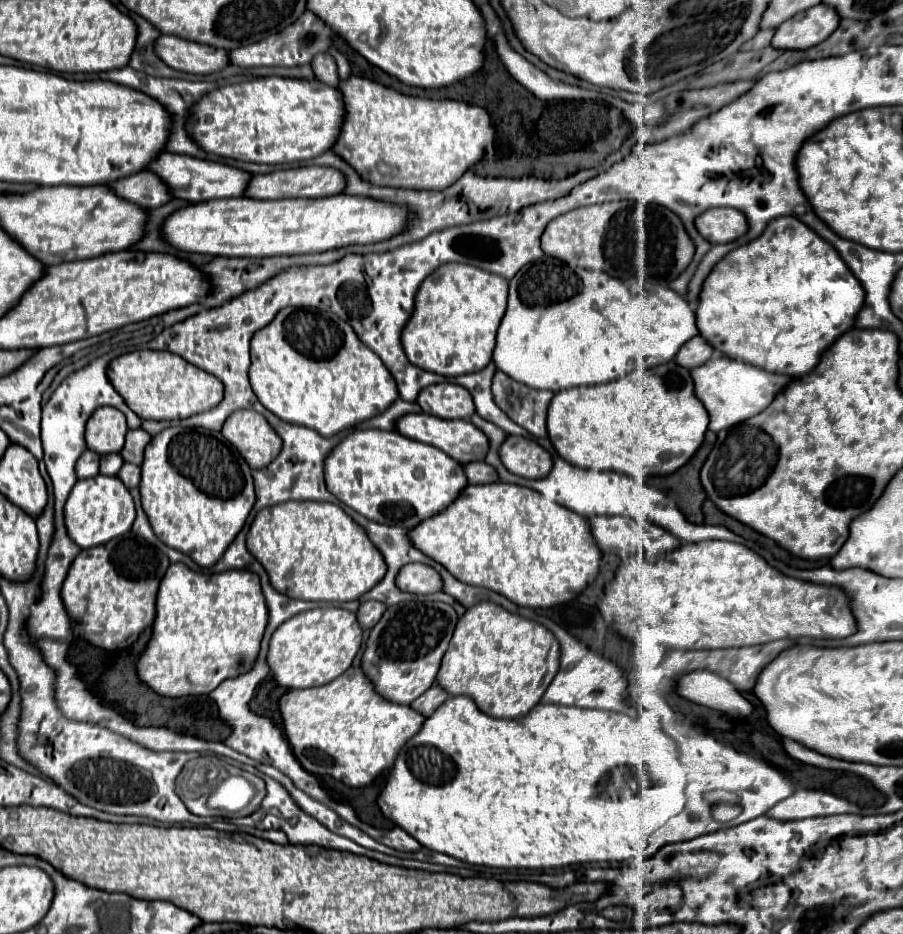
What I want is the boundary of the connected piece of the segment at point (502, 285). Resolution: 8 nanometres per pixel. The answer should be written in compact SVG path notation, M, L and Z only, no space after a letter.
M448 263L438 267L418 289L410 323L402 331L402 345L412 365L456 377L474 373L492 361L498 323L506 313L508 281L474 265Z

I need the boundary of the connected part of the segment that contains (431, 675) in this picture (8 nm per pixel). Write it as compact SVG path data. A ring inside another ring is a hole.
M404 599L394 607L386 607L384 617L370 633L362 655L362 669L376 685L376 691L384 699L402 705L410 705L418 699L436 681L456 621L458 615L454 607L442 601Z

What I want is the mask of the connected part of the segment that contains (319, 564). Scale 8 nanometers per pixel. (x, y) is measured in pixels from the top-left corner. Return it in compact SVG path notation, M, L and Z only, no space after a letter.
M286 501L262 509L250 525L248 551L264 565L276 591L304 601L352 601L370 591L388 565L366 531L338 505Z

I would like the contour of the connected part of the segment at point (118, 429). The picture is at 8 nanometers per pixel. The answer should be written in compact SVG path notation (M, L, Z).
M98 407L88 419L86 445L100 455L120 453L124 447L126 431L128 427L122 411L114 407Z

